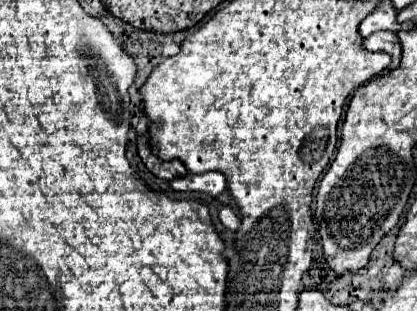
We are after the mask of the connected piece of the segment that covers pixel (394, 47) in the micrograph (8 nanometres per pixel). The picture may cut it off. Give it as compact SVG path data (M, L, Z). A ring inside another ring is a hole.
M379 31L367 39L363 39L363 47L367 51L383 51L387 55L391 55L391 65L389 69L397 69L399 59L401 59L401 45L395 33L391 31Z

